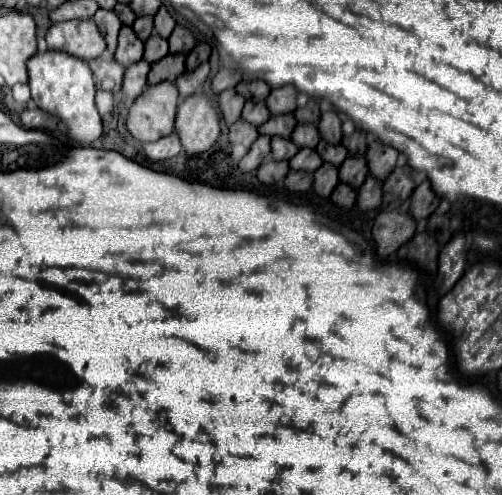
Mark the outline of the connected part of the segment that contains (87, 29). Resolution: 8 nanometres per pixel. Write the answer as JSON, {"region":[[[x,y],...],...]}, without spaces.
{"region":[[[67,20],[53,24],[47,30],[49,50],[63,50],[81,60],[91,60],[103,54],[107,42],[93,20]]]}

